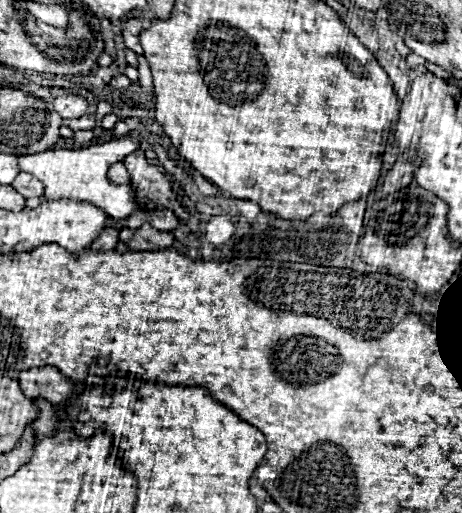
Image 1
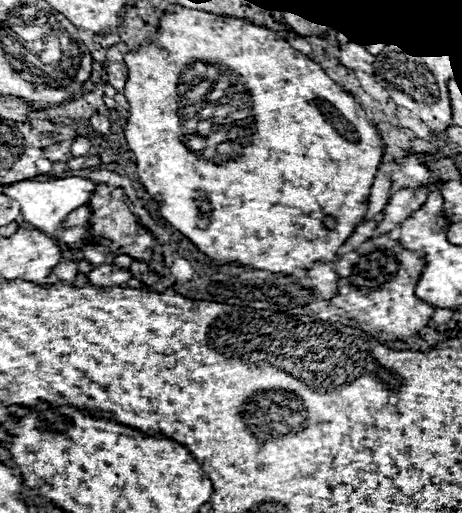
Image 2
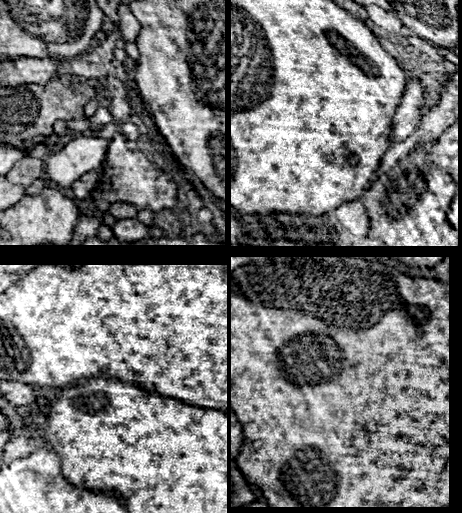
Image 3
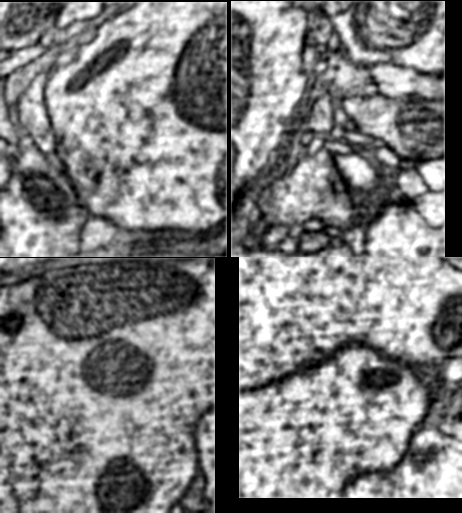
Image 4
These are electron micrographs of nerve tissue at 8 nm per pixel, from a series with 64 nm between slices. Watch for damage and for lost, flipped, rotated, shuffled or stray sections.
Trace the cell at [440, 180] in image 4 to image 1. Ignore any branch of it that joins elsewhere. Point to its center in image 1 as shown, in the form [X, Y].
[3, 168]

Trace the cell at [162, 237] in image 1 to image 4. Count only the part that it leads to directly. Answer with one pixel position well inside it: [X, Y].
[311, 242]

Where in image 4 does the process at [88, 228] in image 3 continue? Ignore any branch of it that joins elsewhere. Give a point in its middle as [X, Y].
[354, 238]

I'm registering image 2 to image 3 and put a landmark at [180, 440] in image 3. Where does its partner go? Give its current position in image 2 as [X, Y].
[135, 470]

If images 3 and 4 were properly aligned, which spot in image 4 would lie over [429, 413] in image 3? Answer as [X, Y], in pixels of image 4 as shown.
[2, 421]

